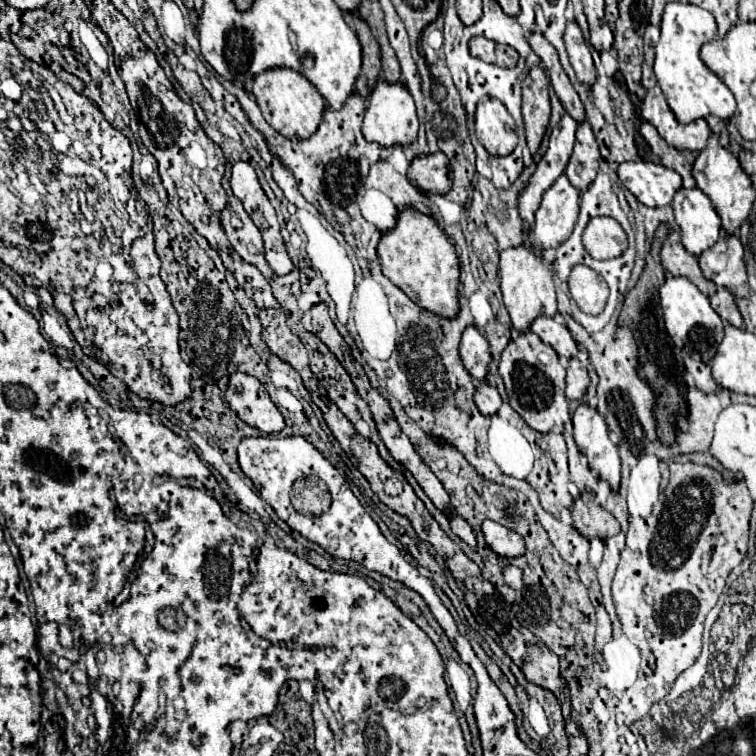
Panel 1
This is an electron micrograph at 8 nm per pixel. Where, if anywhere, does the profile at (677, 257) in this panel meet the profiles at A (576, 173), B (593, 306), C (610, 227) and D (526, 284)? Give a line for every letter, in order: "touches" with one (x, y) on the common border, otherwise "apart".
A: apart
B: apart
C: apart
D: apart

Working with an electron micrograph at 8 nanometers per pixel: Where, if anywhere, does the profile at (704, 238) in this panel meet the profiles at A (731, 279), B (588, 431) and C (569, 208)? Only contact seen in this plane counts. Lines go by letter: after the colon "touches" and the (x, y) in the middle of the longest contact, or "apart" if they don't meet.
A: touches (711, 246)
B: apart
C: apart

